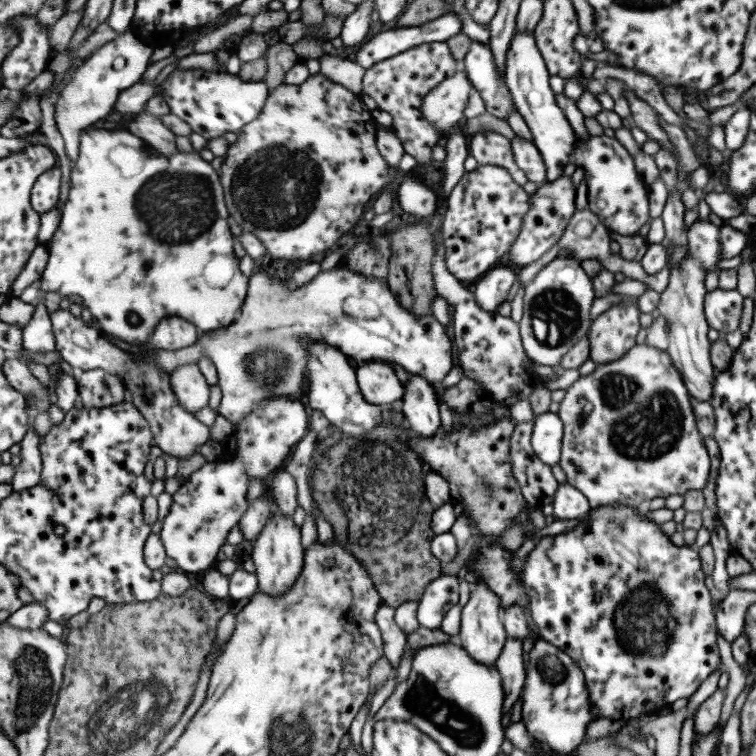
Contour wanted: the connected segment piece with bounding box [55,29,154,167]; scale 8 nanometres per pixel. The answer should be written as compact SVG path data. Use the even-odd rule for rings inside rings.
M133 29L119 34L116 39L83 60L55 105L57 127L65 138L67 154L73 162L73 167L80 161L82 132L90 126L102 126L103 121L115 110L122 92L141 82L150 68L154 49Z

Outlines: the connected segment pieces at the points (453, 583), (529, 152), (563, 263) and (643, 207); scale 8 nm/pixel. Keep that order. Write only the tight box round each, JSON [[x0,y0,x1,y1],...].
[[419,575,460,629],[512,136,548,185],[521,258,598,367],[571,132,651,236]]

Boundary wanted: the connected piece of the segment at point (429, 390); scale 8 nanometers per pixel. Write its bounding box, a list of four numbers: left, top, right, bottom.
[401,374,442,438]

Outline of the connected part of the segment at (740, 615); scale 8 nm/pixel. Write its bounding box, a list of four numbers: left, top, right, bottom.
[715,590,748,644]

